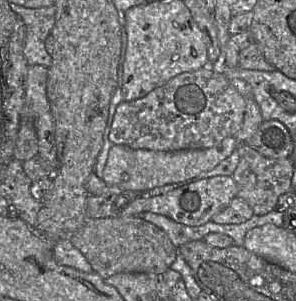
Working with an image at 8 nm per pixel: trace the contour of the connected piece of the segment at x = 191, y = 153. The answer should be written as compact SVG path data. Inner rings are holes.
M234 136L226 137L217 146L206 149L153 151L132 149L125 145L113 145L109 151L102 179L107 185L116 186L123 191L144 194L150 189L178 183L212 170L229 157L238 145Z

